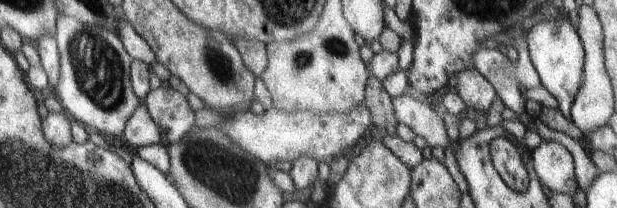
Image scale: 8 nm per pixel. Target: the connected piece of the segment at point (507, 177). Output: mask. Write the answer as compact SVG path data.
M493 138L489 144L489 155L500 178L514 192L528 190L528 170L520 156L520 150L509 138Z

